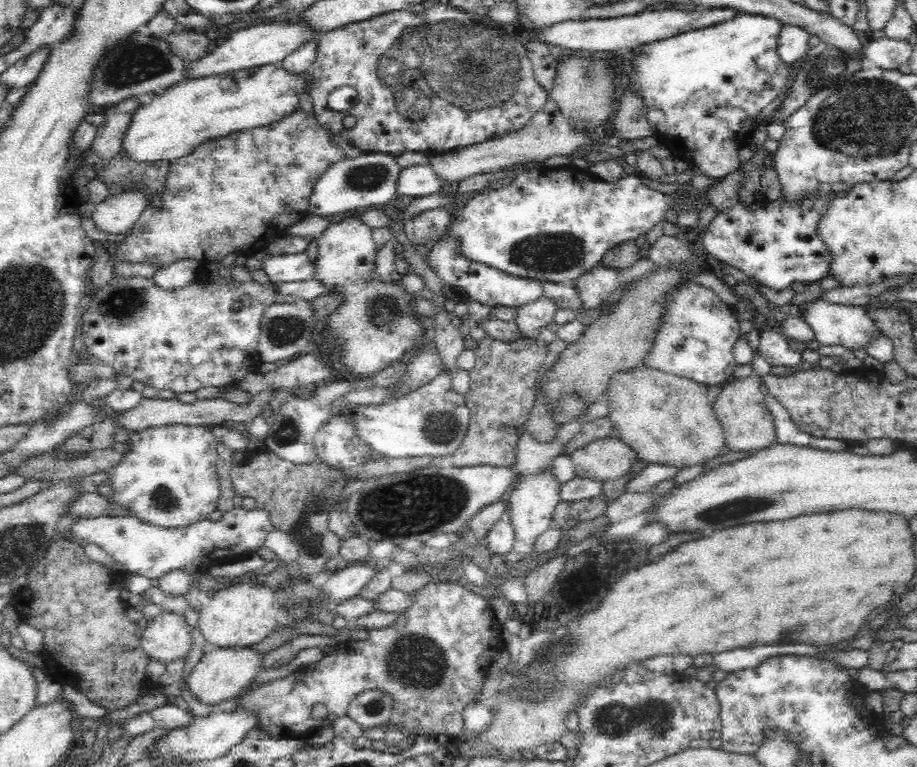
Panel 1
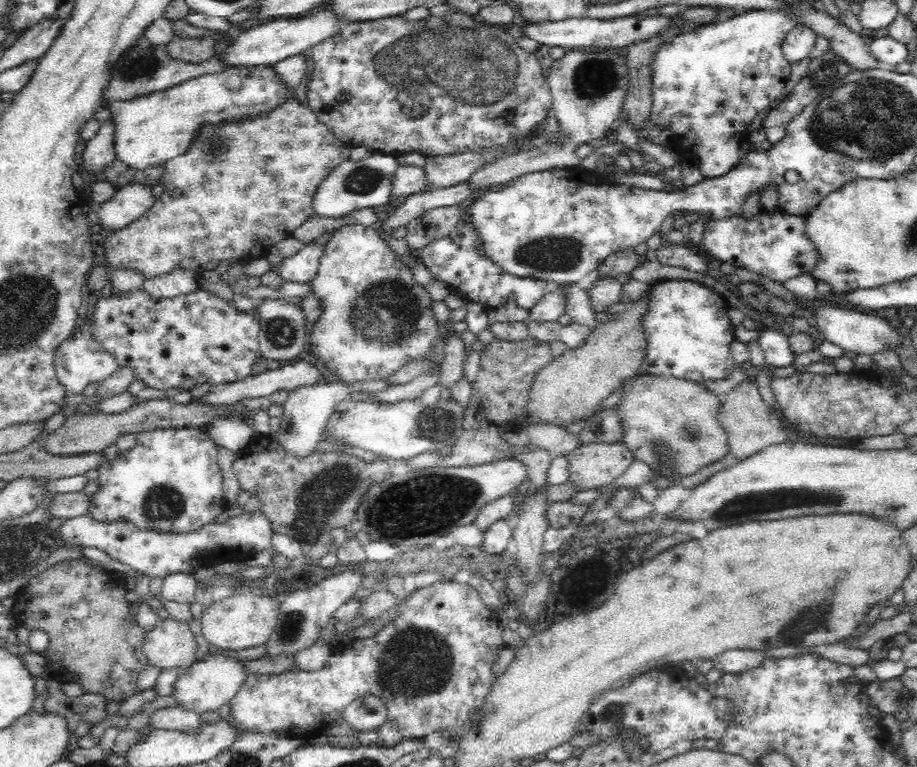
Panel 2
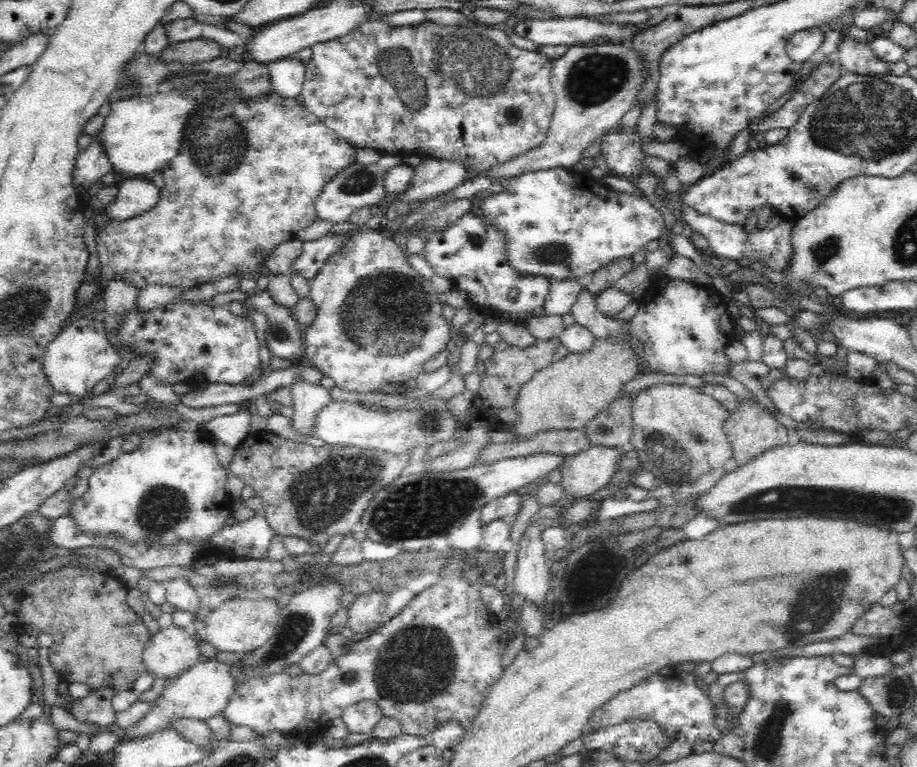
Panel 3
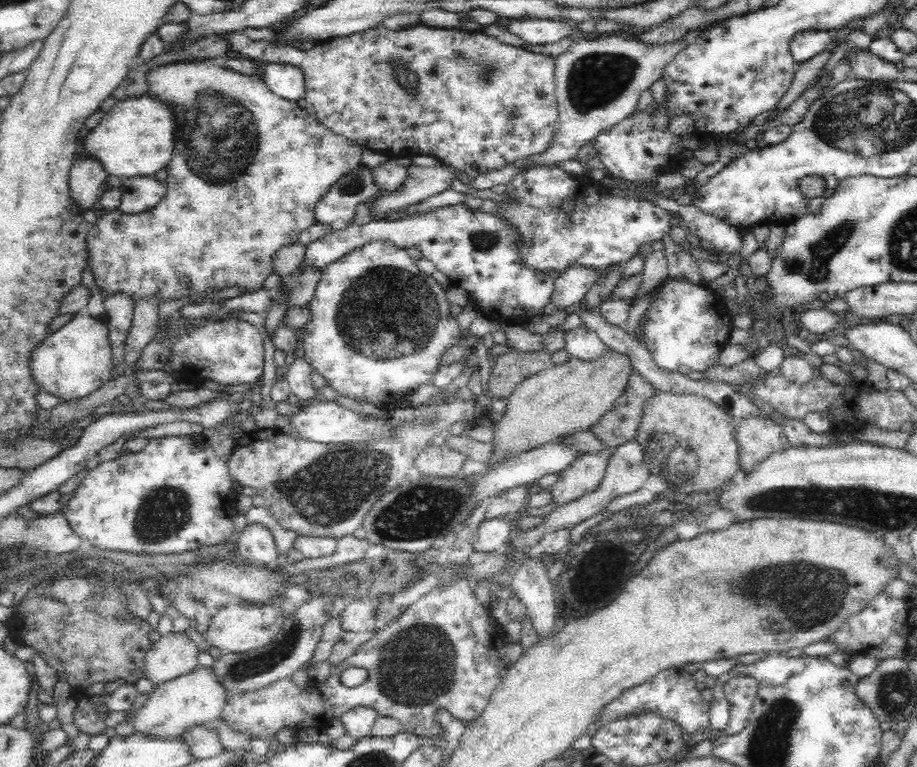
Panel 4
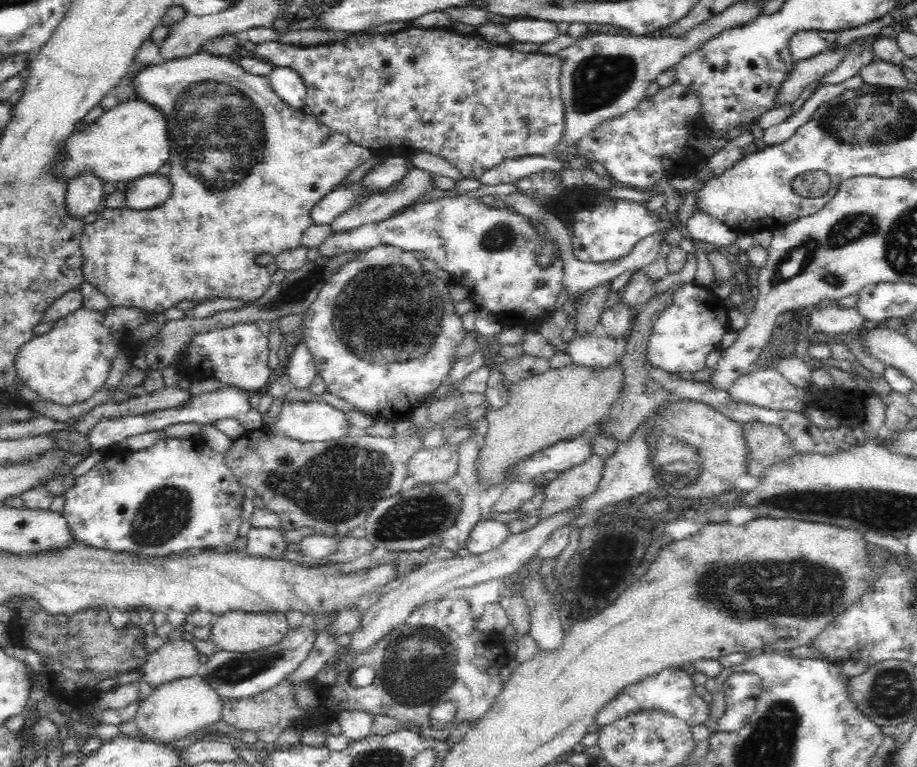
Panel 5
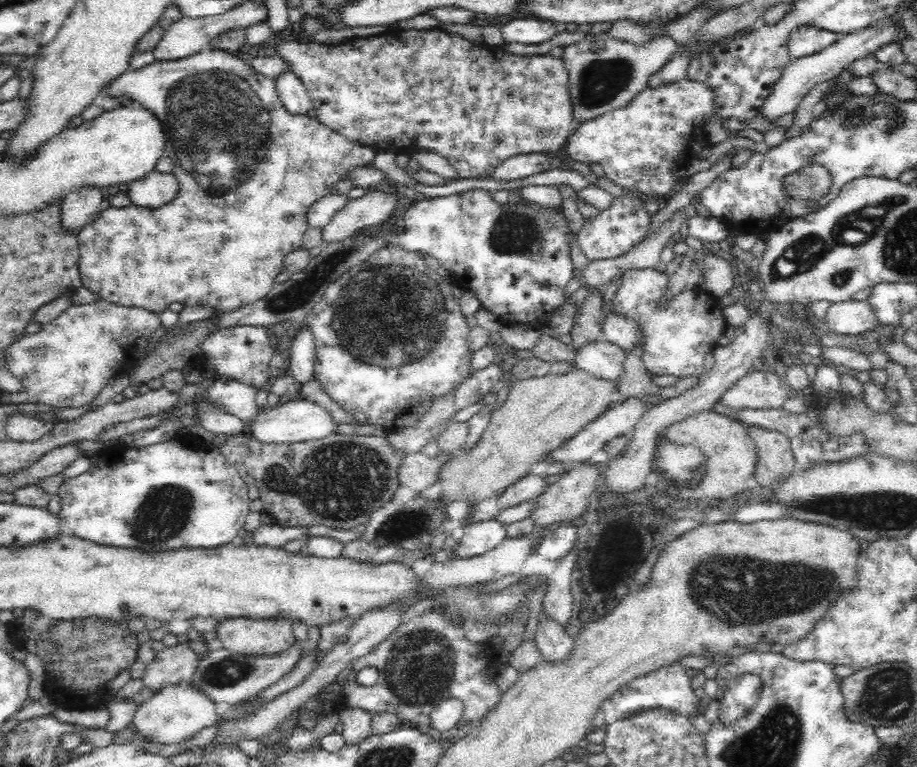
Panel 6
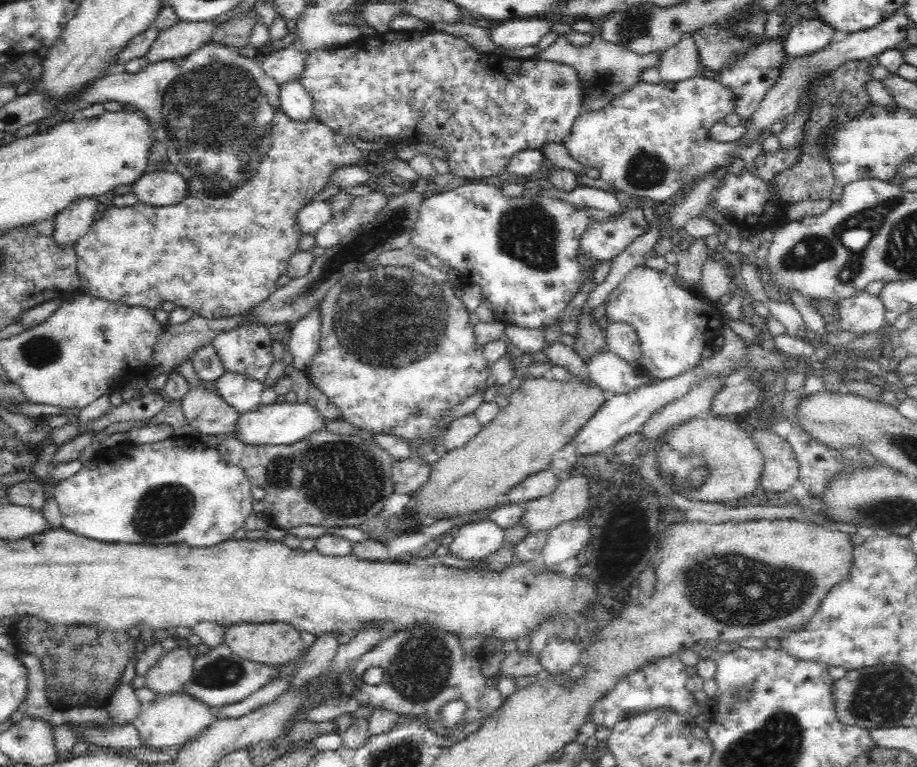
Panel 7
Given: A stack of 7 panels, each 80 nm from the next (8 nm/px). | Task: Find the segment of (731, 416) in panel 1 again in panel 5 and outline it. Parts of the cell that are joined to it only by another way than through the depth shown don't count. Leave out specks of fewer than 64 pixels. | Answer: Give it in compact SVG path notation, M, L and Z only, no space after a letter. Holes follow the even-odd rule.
M761 422L742 424L748 446L747 474L759 477L770 464L787 461L794 456L794 448L786 433L775 426Z

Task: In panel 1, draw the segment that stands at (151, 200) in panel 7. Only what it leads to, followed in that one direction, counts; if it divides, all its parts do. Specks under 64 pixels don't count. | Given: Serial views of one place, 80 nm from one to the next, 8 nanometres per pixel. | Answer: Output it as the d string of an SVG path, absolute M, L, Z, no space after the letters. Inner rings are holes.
M128 190L110 195L104 201L95 204L91 218L98 230L108 234L122 234L128 232L149 207L148 198L143 192Z

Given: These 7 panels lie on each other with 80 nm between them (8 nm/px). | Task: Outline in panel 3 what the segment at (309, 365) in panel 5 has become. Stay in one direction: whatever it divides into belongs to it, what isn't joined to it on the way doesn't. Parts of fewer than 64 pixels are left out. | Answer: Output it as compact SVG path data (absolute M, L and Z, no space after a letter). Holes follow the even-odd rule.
M302 377L295 379L289 387L292 392L294 416L291 418L292 426L301 434L312 436L312 422L318 408L328 403L330 395L328 390L320 386L314 386L304 381Z

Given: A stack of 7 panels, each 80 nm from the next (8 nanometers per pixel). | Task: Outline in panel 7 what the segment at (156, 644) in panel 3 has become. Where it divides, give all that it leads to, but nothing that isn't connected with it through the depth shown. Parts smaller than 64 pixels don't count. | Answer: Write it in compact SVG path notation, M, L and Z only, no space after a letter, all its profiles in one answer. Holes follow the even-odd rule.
M177 647L165 652L145 674L145 685L156 694L182 691L182 686L192 676L194 651Z

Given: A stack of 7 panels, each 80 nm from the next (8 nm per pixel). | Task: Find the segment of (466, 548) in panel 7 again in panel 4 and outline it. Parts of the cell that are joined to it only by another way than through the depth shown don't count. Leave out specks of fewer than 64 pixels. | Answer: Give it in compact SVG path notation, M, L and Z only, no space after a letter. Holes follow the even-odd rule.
M485 519L477 527L477 538L472 539L473 550L488 553L501 549L510 538L510 526L504 519Z

